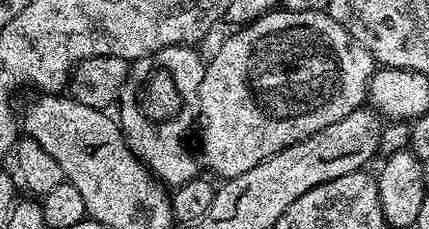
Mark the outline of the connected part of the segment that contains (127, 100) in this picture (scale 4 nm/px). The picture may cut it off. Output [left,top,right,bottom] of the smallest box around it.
[118,44,206,186]

